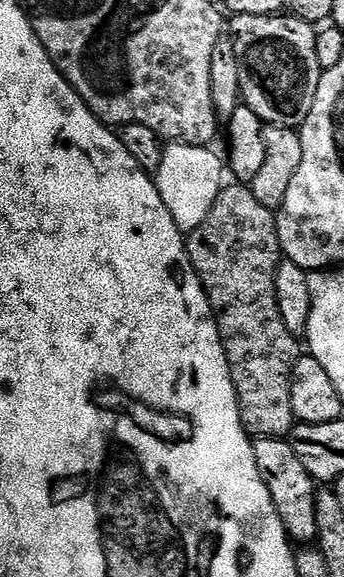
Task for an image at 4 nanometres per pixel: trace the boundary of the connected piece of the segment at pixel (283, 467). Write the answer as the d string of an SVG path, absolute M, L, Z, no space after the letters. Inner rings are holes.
M260 437L254 441L256 467L260 467L260 479L272 495L272 503L286 528L286 536L291 542L317 542L316 531L316 482L314 476L300 463L300 455L292 451L289 440L281 437Z

